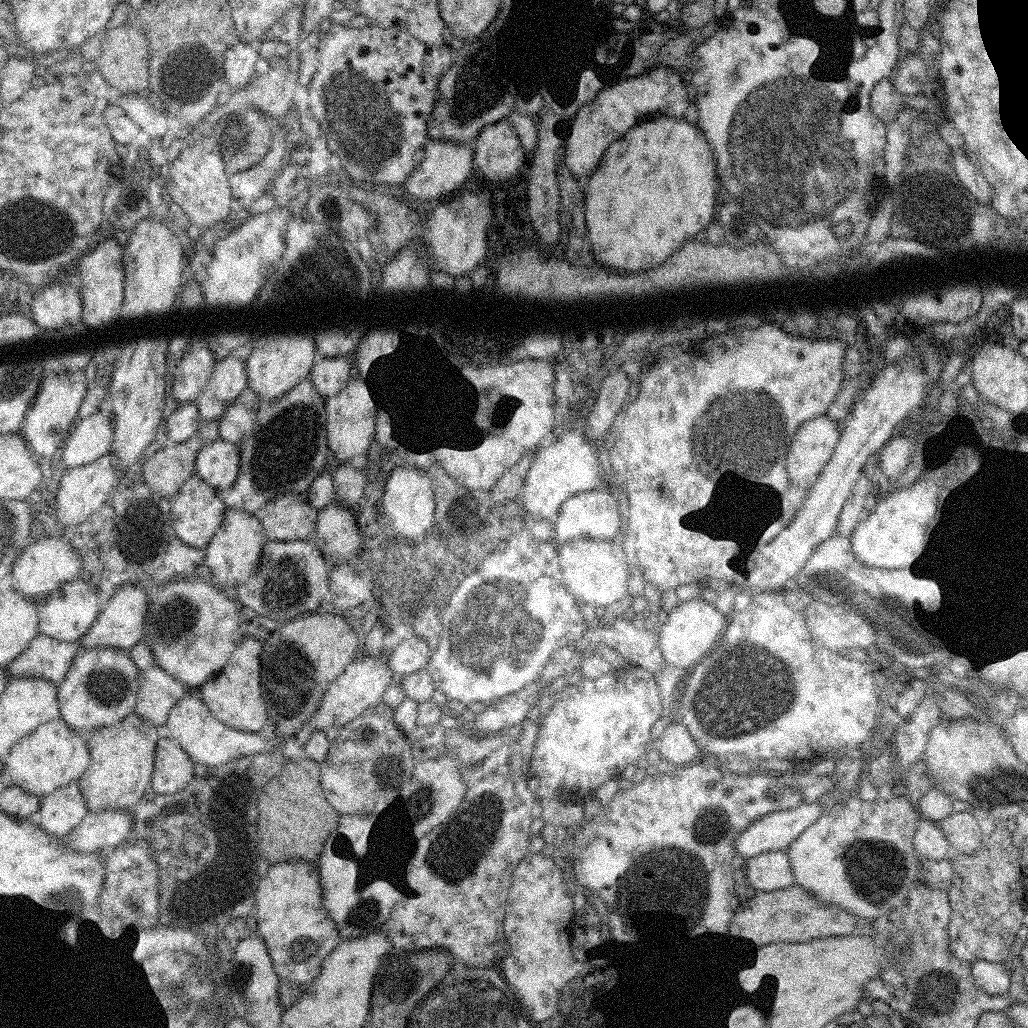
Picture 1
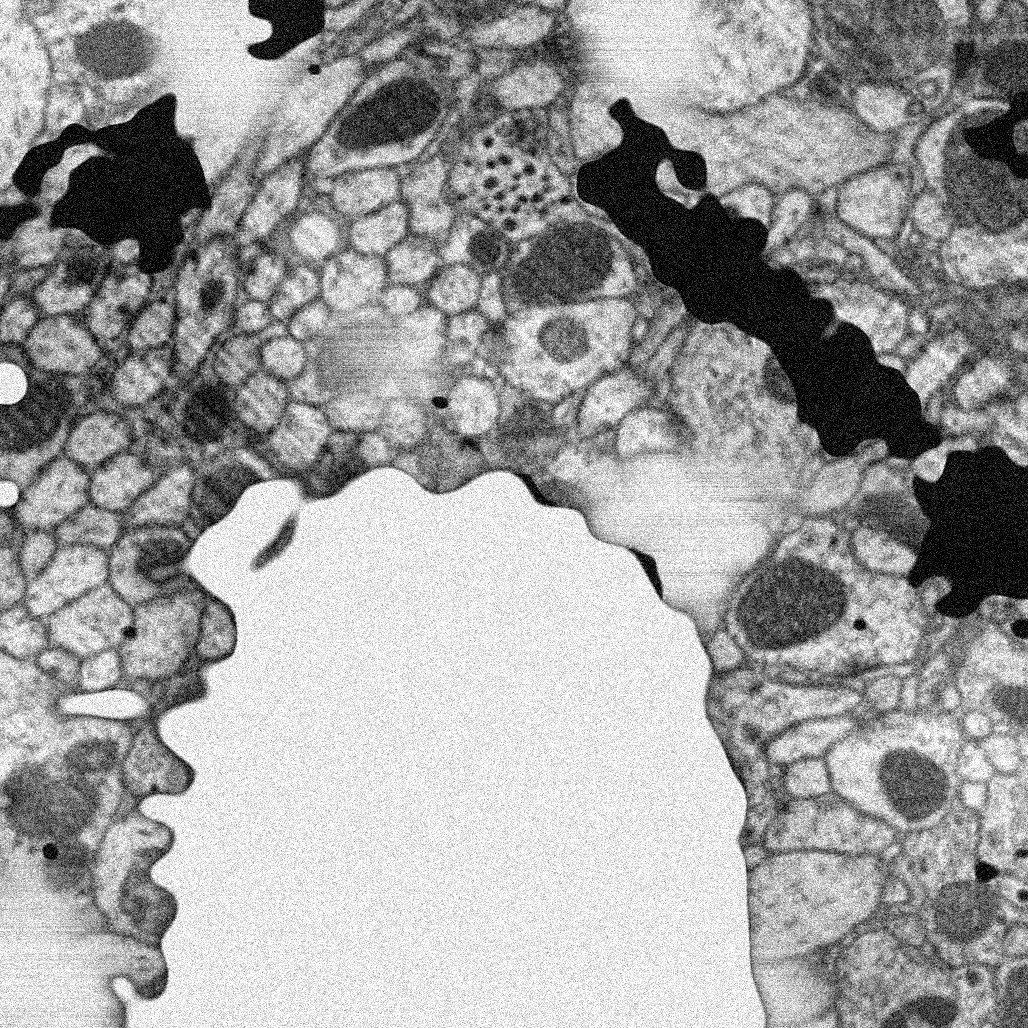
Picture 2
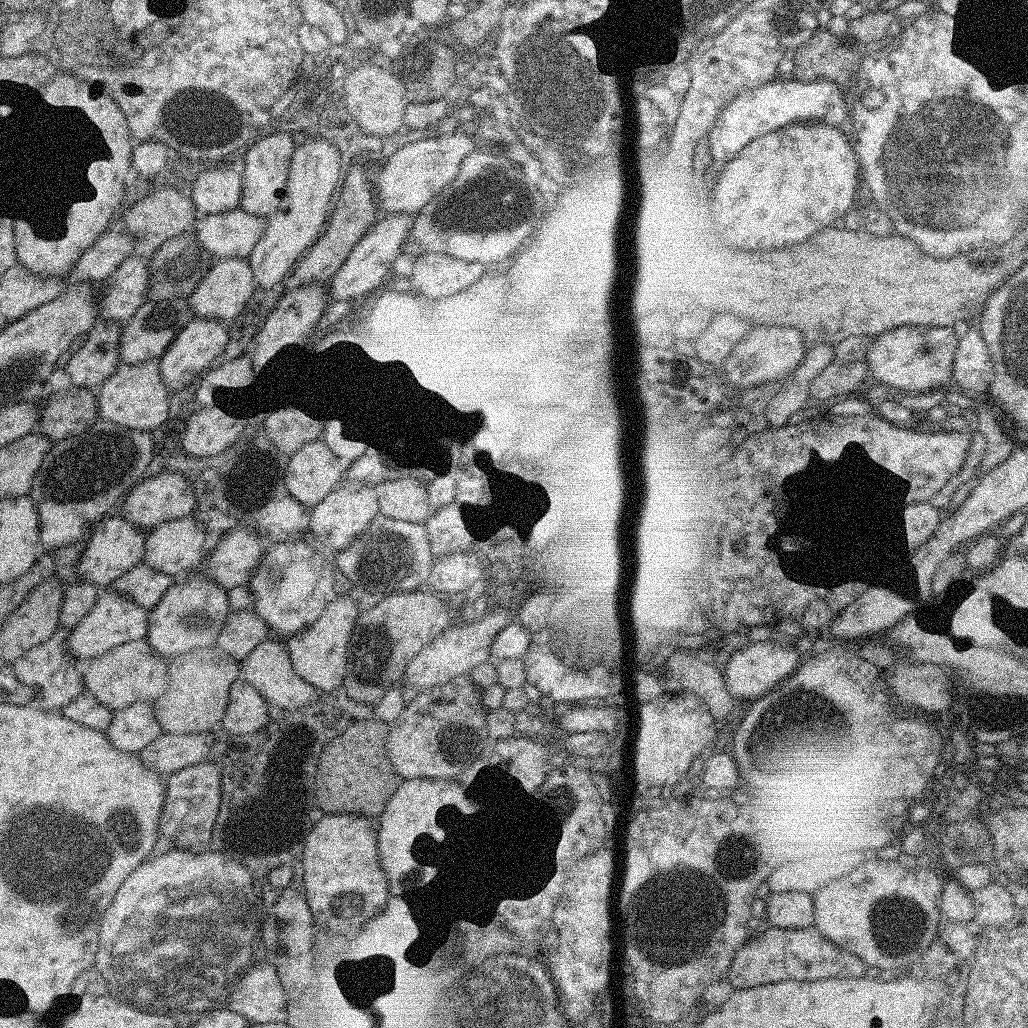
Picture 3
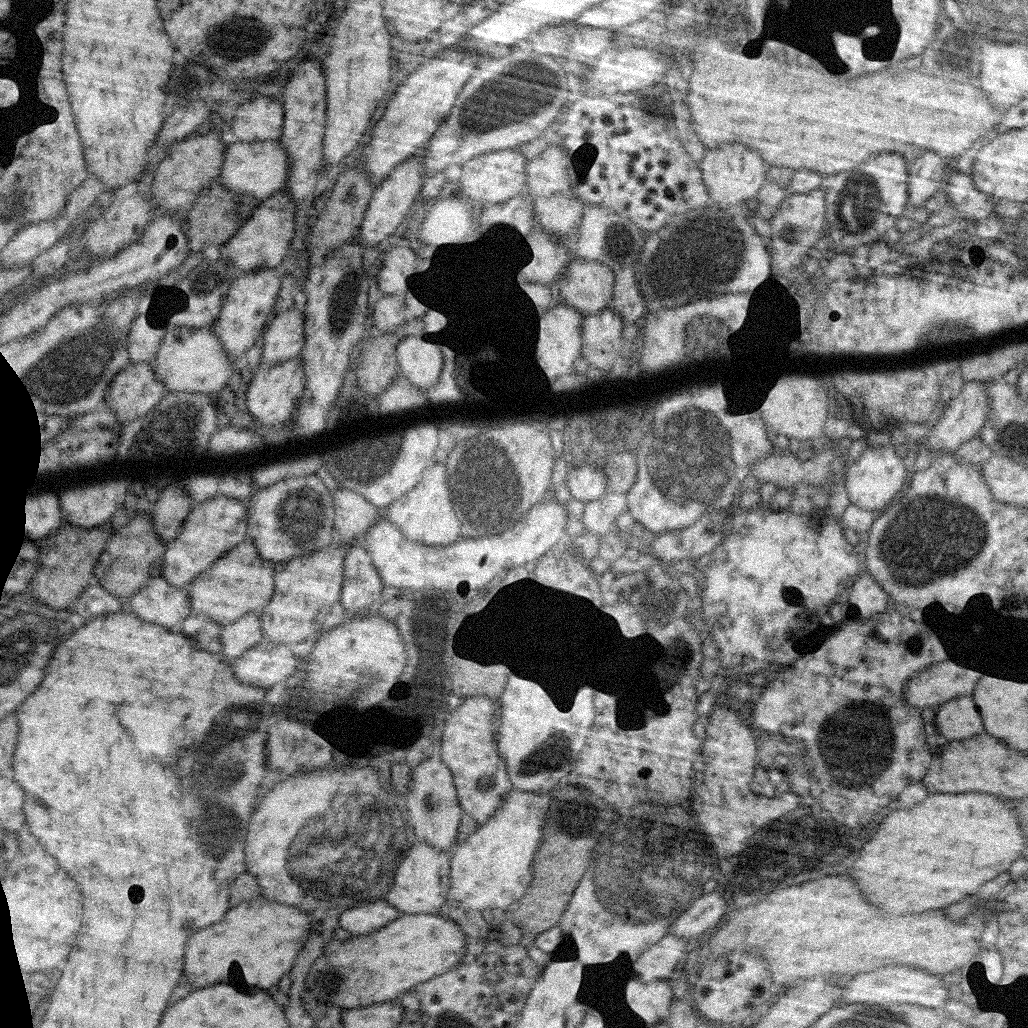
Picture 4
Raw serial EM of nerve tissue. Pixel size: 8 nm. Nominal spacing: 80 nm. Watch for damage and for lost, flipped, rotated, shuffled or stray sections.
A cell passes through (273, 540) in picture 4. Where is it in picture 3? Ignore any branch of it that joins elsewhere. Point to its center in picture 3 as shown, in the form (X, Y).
(190, 616)

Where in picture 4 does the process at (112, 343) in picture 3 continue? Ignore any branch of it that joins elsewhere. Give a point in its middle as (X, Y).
(146, 333)

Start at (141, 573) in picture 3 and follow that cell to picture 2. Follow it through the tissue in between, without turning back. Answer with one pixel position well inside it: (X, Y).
(104, 528)

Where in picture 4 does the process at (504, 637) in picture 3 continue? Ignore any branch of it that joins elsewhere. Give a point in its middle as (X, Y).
(585, 484)

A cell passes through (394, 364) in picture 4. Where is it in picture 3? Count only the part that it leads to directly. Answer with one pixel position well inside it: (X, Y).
(291, 429)

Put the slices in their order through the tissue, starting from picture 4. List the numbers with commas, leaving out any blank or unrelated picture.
4, 2, 1, 3

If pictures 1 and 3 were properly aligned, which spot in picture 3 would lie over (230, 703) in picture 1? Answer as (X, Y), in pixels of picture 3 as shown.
(311, 659)

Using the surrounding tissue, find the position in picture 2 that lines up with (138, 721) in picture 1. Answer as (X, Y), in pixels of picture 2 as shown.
(189, 587)

